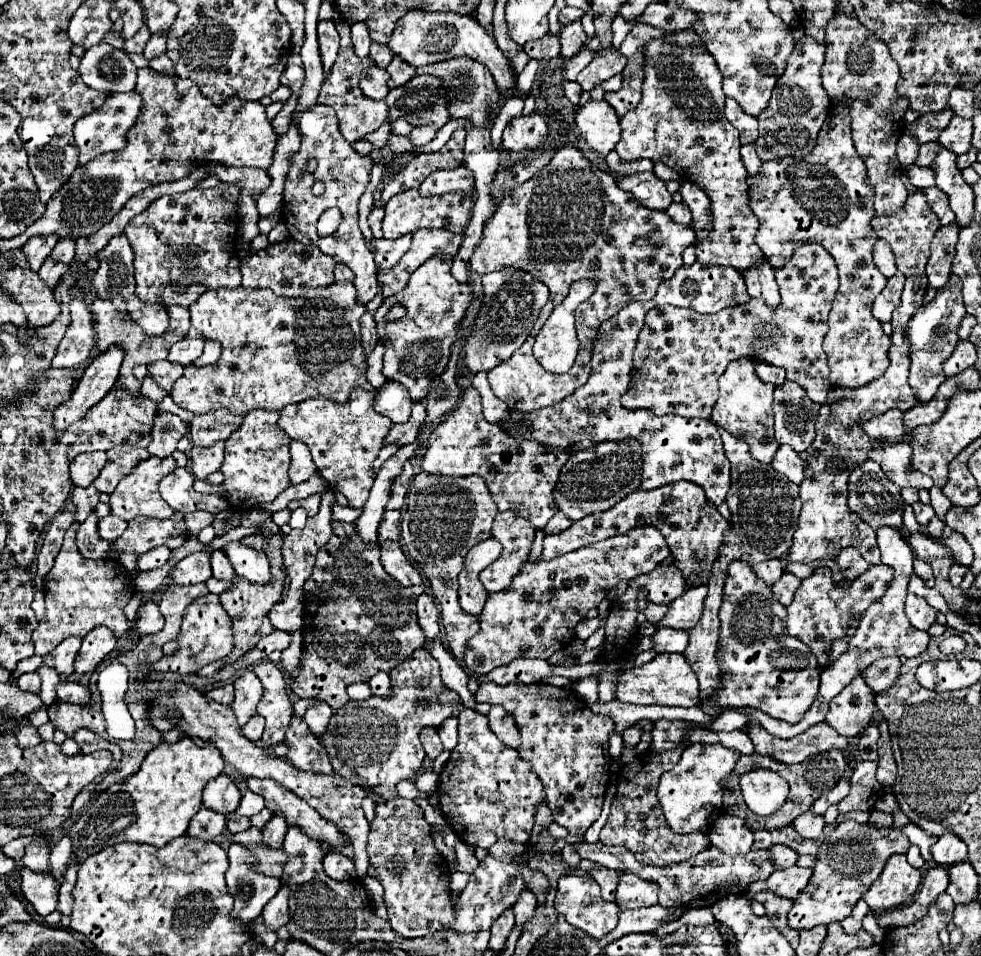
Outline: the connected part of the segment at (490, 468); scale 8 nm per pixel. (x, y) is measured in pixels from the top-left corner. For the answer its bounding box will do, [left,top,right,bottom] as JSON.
[423,386,569,530]

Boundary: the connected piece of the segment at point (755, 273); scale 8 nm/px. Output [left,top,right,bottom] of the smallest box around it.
[743,260,779,306]

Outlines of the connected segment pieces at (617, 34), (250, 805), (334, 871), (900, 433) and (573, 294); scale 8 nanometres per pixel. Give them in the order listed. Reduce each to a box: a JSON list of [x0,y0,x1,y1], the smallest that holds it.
[[613,16,633,48],[235,790,265,816],[323,852,357,880],[861,410,907,442],[561,278,597,306]]

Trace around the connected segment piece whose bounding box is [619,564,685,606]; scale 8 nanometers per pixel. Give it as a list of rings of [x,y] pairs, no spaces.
[[[673,564],[659,566],[647,574],[641,574],[635,580],[631,580],[625,596],[619,598],[619,602],[625,602],[623,606],[627,606],[629,600],[635,600],[635,592],[639,592],[639,590],[643,592],[647,602],[671,604],[677,596],[681,596],[685,592],[685,580],[683,580],[683,576],[679,576],[679,572],[675,572]]]

